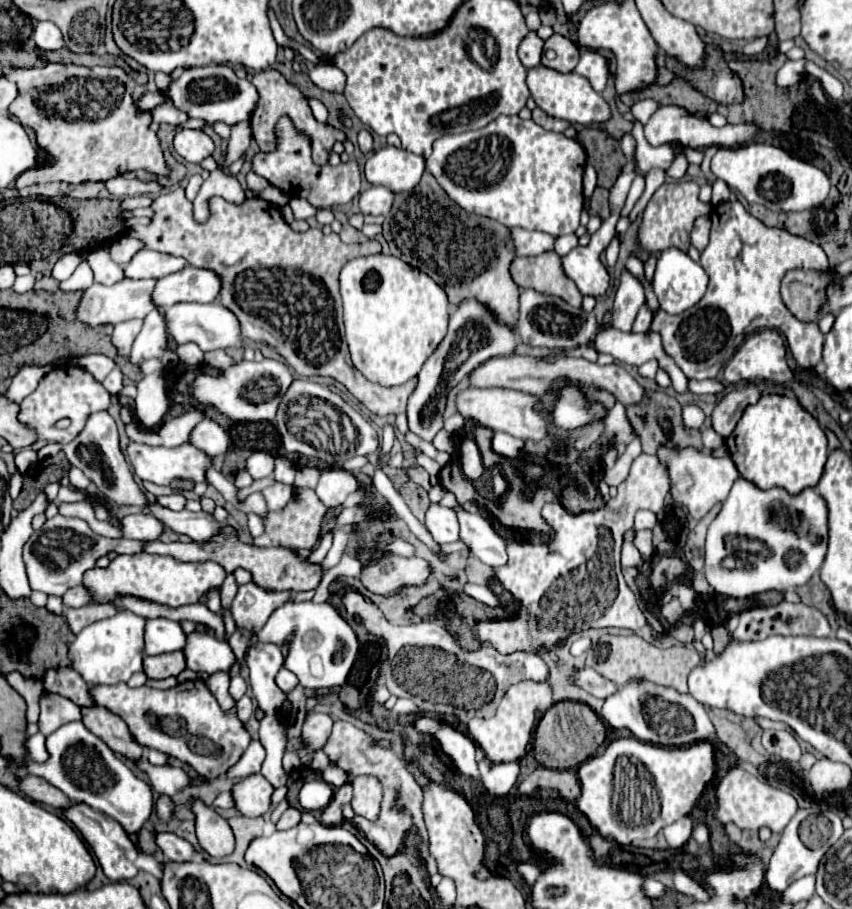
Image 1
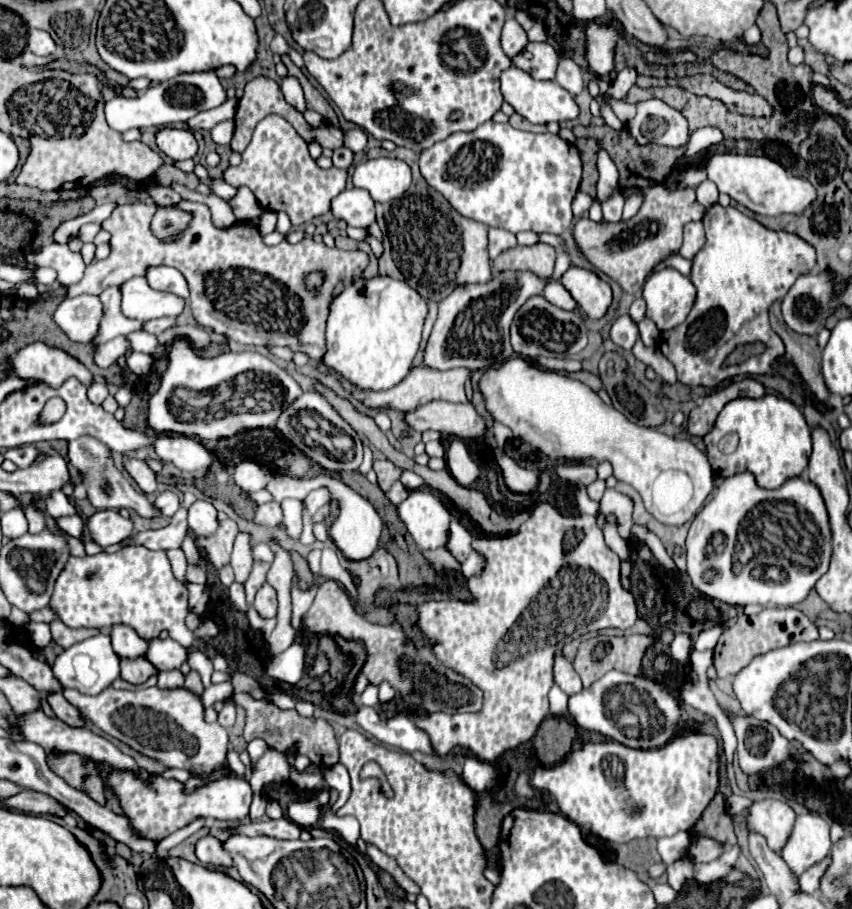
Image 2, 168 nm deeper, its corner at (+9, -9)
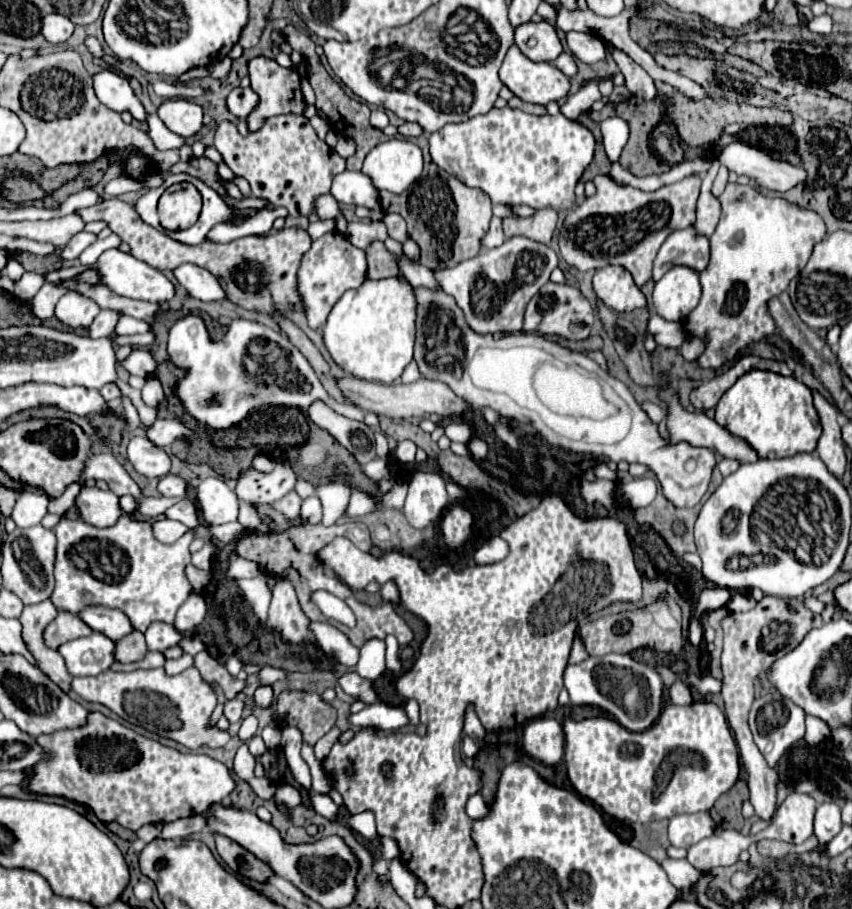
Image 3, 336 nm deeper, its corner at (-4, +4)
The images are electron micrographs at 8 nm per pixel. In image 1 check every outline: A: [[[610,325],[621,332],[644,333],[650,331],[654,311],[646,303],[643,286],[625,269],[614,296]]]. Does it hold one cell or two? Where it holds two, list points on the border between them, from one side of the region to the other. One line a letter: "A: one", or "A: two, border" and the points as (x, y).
A: two, border (645, 303), (636, 310), (635, 319), (631, 327), (632, 331)

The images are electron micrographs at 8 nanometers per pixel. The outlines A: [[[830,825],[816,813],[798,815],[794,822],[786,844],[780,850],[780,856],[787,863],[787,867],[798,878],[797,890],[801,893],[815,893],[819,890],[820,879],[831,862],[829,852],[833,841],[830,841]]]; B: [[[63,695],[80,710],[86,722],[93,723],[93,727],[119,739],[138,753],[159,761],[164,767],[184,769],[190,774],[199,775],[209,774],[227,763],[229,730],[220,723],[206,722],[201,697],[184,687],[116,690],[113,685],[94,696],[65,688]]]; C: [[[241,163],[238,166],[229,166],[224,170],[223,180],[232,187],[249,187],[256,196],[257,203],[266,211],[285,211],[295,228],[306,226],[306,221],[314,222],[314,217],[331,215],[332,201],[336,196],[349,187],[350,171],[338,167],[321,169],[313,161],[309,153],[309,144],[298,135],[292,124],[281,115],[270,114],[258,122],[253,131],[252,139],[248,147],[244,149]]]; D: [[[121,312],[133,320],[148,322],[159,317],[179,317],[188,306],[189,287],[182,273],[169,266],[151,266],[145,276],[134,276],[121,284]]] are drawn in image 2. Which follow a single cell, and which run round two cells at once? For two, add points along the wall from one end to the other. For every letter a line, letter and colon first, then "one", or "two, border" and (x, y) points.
A: two, border (828, 856), (812, 864), (798, 878)
B: one
C: one
D: two, border (145, 276), (145, 280), (153, 288), (178, 294), (187, 300)

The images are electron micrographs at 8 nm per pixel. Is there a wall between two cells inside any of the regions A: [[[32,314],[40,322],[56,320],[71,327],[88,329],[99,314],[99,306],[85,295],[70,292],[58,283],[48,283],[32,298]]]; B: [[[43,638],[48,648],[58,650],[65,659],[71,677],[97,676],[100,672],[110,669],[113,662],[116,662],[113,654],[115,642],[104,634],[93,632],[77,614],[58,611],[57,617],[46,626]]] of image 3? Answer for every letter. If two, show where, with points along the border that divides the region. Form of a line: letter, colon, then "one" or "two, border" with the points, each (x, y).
A: two, border (67, 290), (56, 301), (53, 309), (54, 316)
B: two, border (92, 632), (88, 635), (65, 641), (58, 649)

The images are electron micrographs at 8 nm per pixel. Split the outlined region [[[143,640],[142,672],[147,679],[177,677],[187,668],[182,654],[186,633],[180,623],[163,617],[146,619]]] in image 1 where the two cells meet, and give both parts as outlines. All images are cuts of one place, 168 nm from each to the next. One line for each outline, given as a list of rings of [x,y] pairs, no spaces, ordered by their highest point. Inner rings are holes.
[[[150,618],[145,621],[143,640],[144,655],[156,656],[183,650],[186,633],[170,618]]]
[[[182,650],[156,656],[144,655],[142,665],[142,672],[144,672],[147,679],[157,680],[170,676],[177,677],[179,672],[187,668]]]

